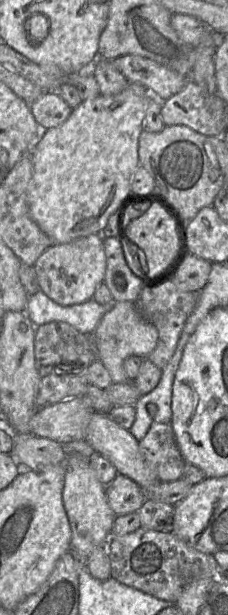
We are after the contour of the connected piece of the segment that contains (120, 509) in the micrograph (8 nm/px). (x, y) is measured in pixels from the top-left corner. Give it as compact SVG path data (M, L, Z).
M118 474L106 486L107 501L115 516L137 512L146 500L145 491L132 479Z

